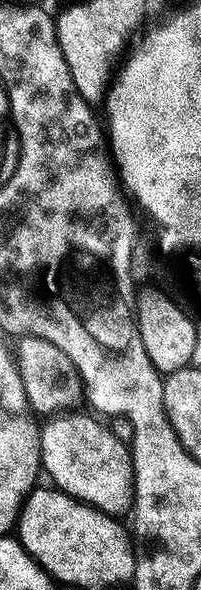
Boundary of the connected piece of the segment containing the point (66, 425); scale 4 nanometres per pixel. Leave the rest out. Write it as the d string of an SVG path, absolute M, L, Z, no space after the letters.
M79 410L61 411L51 415L41 425L42 434L42 472L50 475L49 483L53 487L68 493L75 500L83 504L90 504L94 508L107 512L109 516L122 518L134 507L134 458L131 449L105 423L102 424L97 415L85 416Z

